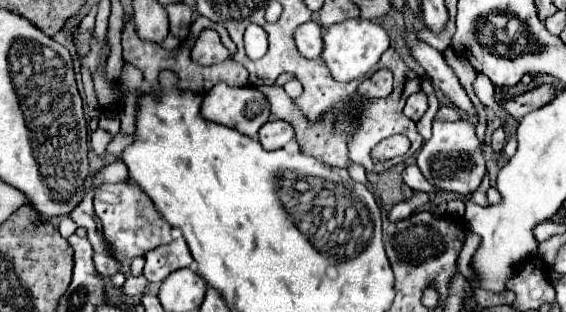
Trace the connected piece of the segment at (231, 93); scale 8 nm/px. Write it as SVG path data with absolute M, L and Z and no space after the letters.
M220 82L204 96L202 106L200 106L200 116L204 120L208 120L208 122L216 122L216 124L234 128L234 130L238 130L244 136L258 138L260 126L270 120L270 104L266 102L266 96L258 88L254 88L254 86L230 88L228 84Z

